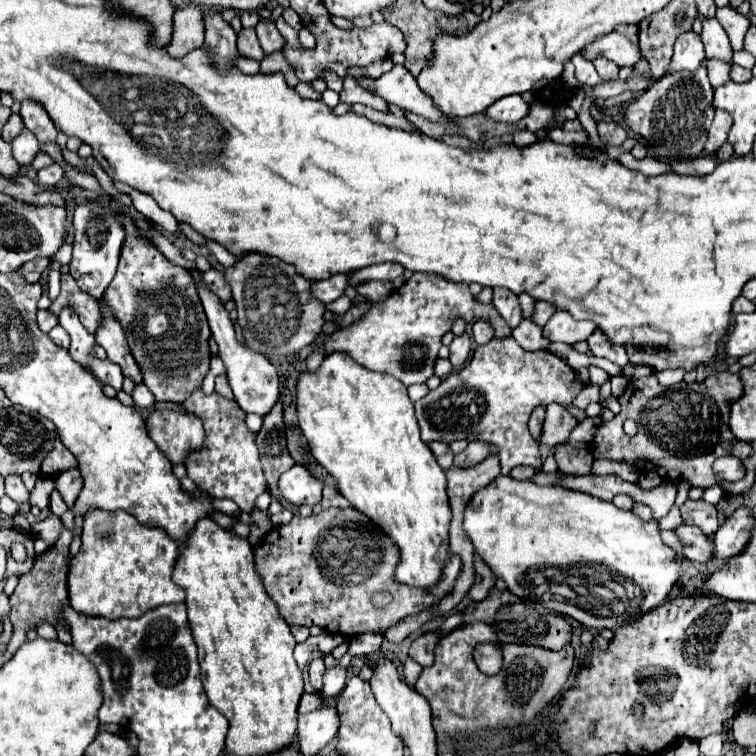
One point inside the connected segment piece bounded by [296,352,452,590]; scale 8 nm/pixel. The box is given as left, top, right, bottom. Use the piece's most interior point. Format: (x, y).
(360, 425)

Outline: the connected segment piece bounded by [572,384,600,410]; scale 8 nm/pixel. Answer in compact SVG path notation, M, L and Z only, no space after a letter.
M588 384L578 396L576 396L576 400L572 402L572 406L574 408L580 408L580 410L586 410L586 406L590 404L590 402L598 402L600 400L600 396L598 396L598 386L594 386L594 384Z

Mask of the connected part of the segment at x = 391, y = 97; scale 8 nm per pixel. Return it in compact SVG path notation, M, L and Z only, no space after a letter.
M396 64L390 72L386 72L378 80L372 80L372 78L356 78L356 80L362 88L376 90L376 94L382 96L388 104L420 114L432 122L448 120L448 116L440 114L440 110L434 108L432 100L420 90L416 78L400 64Z

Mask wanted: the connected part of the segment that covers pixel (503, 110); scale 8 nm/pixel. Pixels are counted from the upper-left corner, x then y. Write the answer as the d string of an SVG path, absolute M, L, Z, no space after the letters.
M512 94L512 96L504 96L500 98L496 104L492 104L486 114L496 120L496 122L510 122L510 124L516 124L520 122L524 116L528 116L528 108L530 104L518 96L518 94Z

